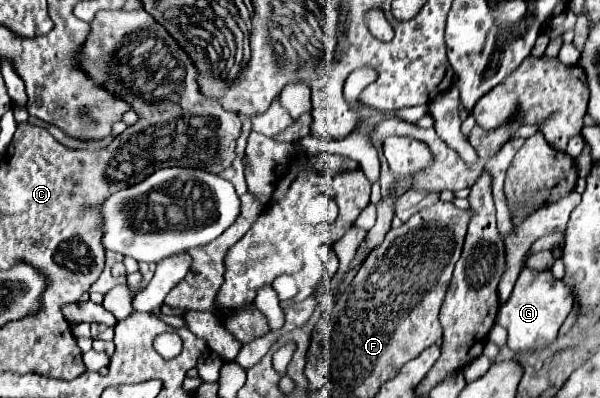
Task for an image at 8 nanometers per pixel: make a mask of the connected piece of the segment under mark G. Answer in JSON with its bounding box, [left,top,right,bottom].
[497,267,573,353]

